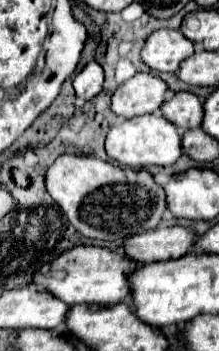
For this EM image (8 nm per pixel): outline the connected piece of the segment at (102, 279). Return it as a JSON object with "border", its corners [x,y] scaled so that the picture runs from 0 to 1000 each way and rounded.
{"border":[[[347,698],[292,721],[274,721],[247,744],[201,749],[146,783],[146,818],[174,829],[228,835],[237,846],[347,869],[347,863],[438,863],[438,869],[530,869],[584,863],[584,772],[621,761],[621,749],[584,749],[584,738],[548,738],[530,715],[438,698]]]}

